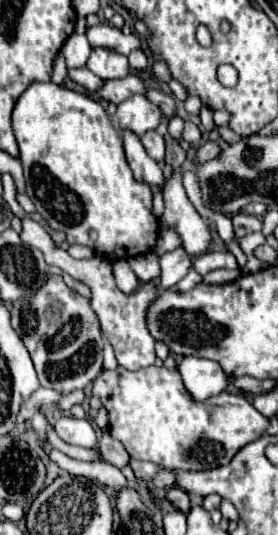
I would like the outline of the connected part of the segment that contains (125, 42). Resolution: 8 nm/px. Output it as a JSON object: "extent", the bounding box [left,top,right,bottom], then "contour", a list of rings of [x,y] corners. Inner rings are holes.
{"extent":[87,23,141,55],"contour":[[[101,23],[97,27],[91,27],[87,31],[87,39],[91,43],[91,47],[105,47],[105,49],[113,49],[119,51],[123,55],[129,55],[131,51],[141,47],[141,41],[135,33],[125,35],[121,29],[109,25],[109,23]]]}

